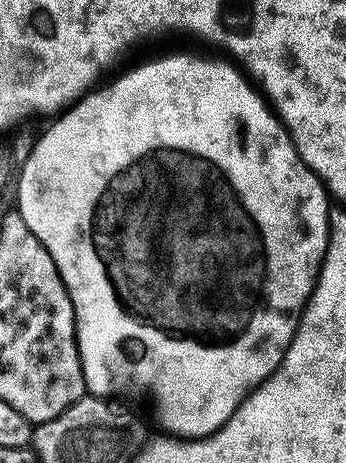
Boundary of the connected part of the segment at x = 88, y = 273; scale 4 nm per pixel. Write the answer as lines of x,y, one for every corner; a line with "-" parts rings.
168,55
165,59
144,63
141,67
136,67
133,71
118,76
109,87
102,88
103,86
101,86
99,89
89,91
83,99
76,100
63,114
56,117
61,117
61,119
53,118
51,120
53,123
45,129
44,136
40,135
35,140
33,151
28,159
23,160
21,167
24,168
20,171
20,184
16,187
16,199
20,202
18,204
20,216
26,221
26,225
30,225
30,233
34,233
34,237
38,237
38,241
42,241
42,245
46,245
50,257
54,257
54,265
58,265
58,273
70,293
70,301
76,318
76,344
80,350
80,364
84,370
84,385
87,394
99,397
104,391
109,391
110,373
114,373
114,369
120,367
122,373
126,373
129,381
136,379
139,383
148,383
148,387
152,387
152,391
156,395
156,404
160,407
160,419
164,419
164,423
168,423
167,434
186,440
203,439
204,436
215,433
236,412
240,402
280,368
280,362
288,352
290,341
294,337
297,325
300,324
300,314
303,313
308,298
311,297
312,291
316,287
316,278
320,276
320,266
324,264
324,254
328,248
330,196
325,188
324,180
317,178
311,168
304,163
296,151
296,146
292,144
287,129
280,122
276,112
266,102
265,96
249,82
245,72
239,66
233,65
231,62
228,63
219,63
216,59
199,59
196,55

